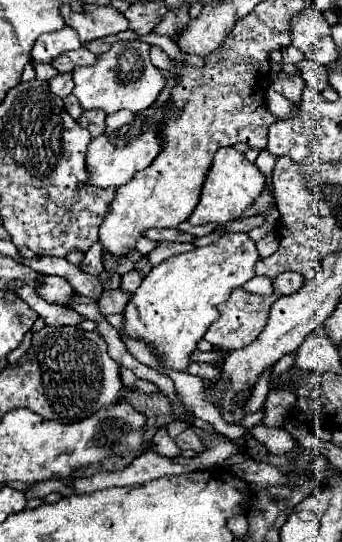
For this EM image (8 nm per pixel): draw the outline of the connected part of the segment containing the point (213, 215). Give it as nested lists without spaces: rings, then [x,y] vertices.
[[[220,148],[214,156],[214,164],[206,176],[202,198],[194,212],[190,214],[190,224],[226,224],[230,220],[236,220],[242,216],[242,212],[260,196],[260,192],[266,186],[264,174],[258,170],[254,162],[248,162],[244,154],[236,152],[234,148]]]

